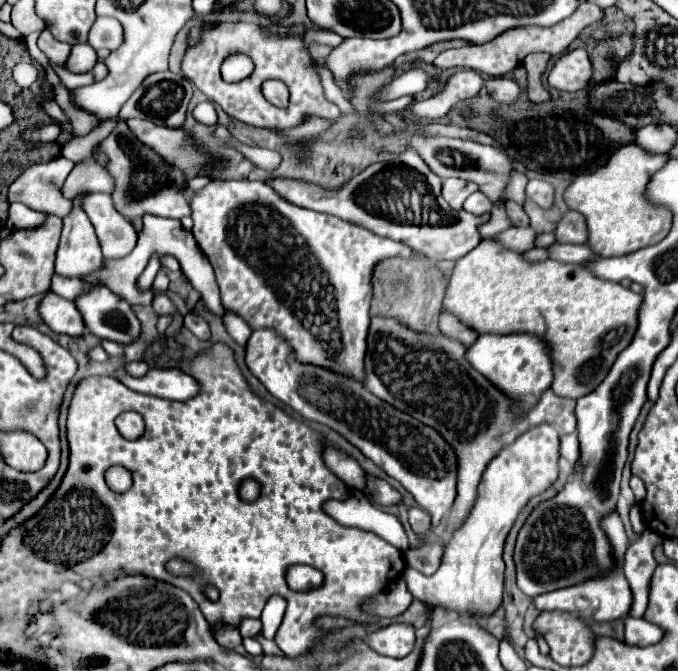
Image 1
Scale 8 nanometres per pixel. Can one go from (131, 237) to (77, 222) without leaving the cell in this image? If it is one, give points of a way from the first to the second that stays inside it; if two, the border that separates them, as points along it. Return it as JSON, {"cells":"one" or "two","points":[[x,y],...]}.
{"cells":"two","points":[[81,198],[82,209],[87,213],[91,224],[94,226],[101,245],[102,254],[106,259]]}

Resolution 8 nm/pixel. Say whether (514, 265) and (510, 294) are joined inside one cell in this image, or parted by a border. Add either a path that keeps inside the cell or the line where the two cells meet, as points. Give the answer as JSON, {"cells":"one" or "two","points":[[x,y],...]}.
{"cells":"one","points":[[512,280]]}

